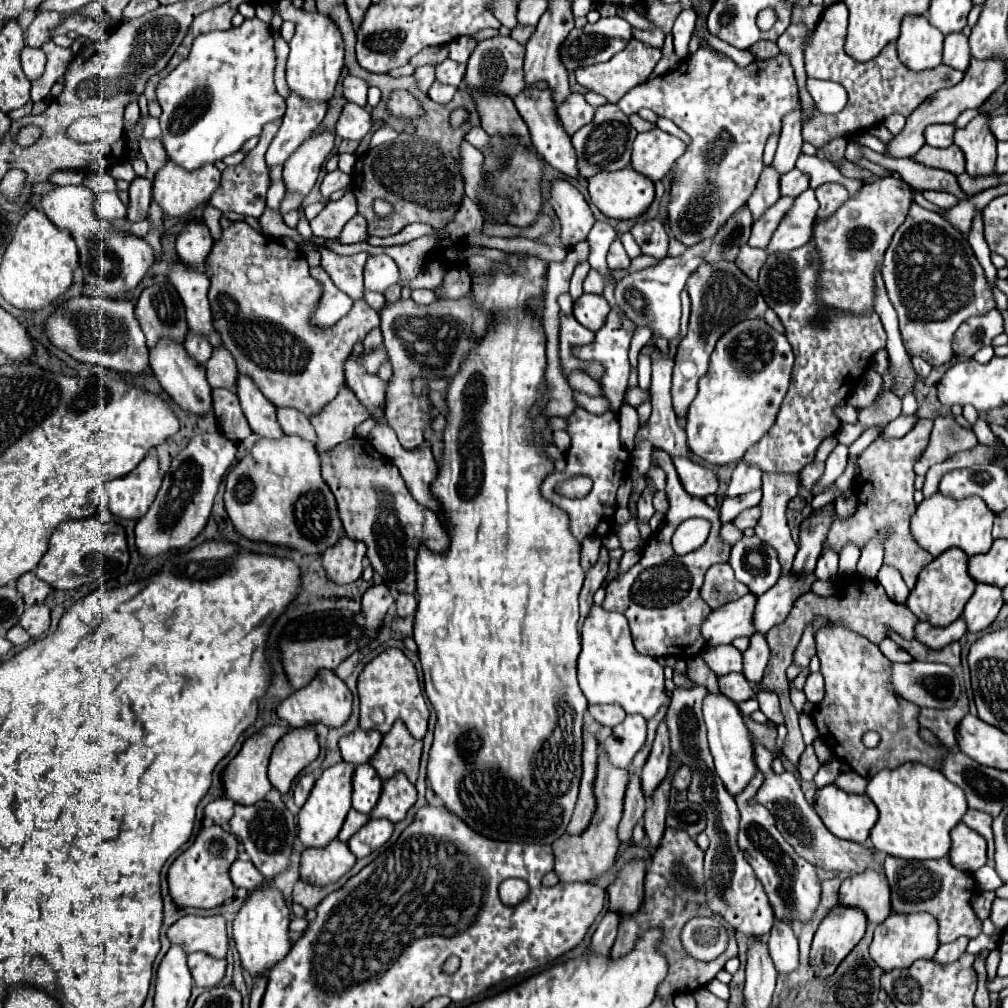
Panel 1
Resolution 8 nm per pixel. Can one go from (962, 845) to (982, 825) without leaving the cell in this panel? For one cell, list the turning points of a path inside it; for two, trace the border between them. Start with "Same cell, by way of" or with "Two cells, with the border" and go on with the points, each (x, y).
Two cells, with the border (962, 822), (965, 822), (967, 827), (974, 829), (985, 838), (988, 849), (988, 861), (986, 864)

